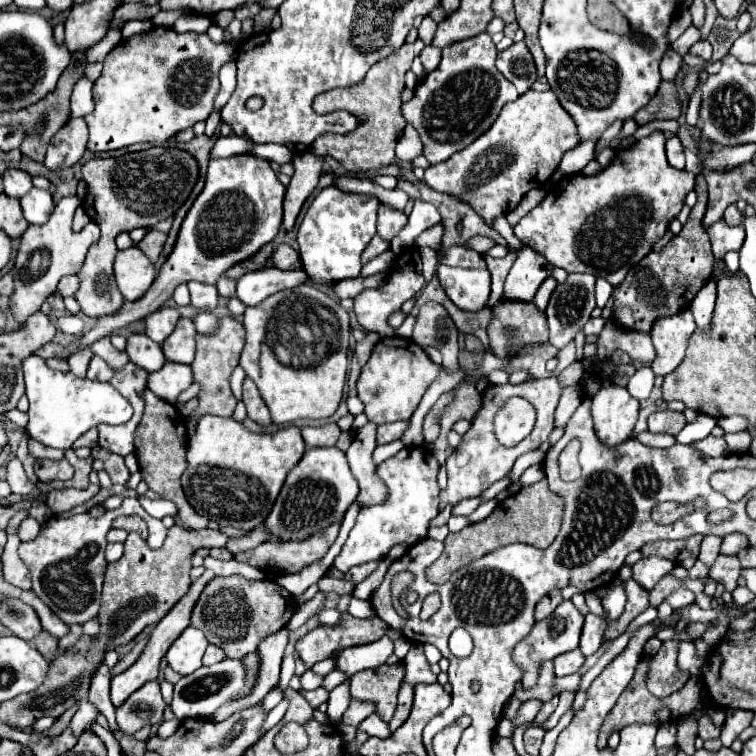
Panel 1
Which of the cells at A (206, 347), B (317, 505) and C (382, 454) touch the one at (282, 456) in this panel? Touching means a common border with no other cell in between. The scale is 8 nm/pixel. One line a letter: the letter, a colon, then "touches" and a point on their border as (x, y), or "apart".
A: touches (214, 415)
B: touches (282, 486)
C: apart

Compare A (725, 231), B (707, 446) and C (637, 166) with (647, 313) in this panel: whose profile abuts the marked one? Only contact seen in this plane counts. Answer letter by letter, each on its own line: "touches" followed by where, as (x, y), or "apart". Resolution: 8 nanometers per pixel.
A: touches (710, 244)
B: apart
C: touches (630, 269)

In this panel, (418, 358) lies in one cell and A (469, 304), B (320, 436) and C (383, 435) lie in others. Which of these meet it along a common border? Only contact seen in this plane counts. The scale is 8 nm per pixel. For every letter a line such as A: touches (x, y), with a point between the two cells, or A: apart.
A: apart
B: apart
C: touches (392, 422)

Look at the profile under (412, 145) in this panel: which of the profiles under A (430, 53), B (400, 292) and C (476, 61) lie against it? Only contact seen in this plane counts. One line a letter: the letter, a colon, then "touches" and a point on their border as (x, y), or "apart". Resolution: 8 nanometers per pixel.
A: apart
B: apart
C: touches (418, 135)

